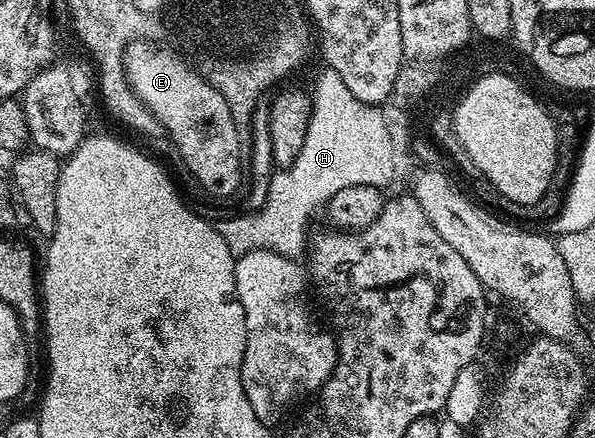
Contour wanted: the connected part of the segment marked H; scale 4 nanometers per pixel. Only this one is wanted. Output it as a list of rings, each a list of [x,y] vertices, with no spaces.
[[[324,67],[321,70],[316,77],[316,90],[312,89],[310,93],[312,114],[305,143],[302,144],[297,159],[283,171],[273,172],[268,194],[260,209],[244,211],[241,217],[228,217],[225,221],[215,222],[216,230],[222,235],[222,239],[226,239],[226,247],[230,247],[233,255],[249,253],[255,249],[272,249],[275,253],[281,253],[283,257],[295,258],[305,252],[306,242],[310,237],[308,220],[315,215],[316,209],[323,210],[337,191],[359,185],[383,190],[384,185],[393,184],[398,158],[396,149],[392,146],[392,133],[380,114],[381,110],[377,106],[354,99],[350,87],[342,83],[342,79],[333,69]]]

